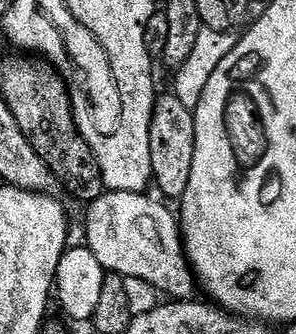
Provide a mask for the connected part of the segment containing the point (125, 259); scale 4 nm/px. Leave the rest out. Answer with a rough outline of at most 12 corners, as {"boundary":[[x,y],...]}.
{"boundary":[[104,192],[85,246],[107,274],[191,300],[178,217],[158,197]]}

